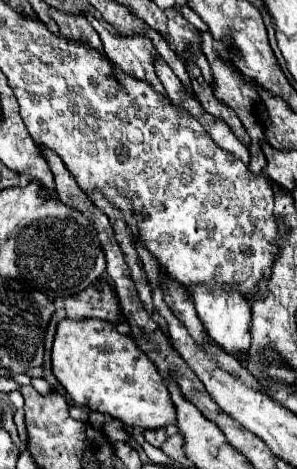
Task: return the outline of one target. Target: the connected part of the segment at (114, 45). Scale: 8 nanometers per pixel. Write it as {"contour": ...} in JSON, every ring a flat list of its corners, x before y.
{"contour":[[88,18,94,26,94,30,100,34,100,40,104,44,104,52,110,58,110,62,114,62,118,68,122,68,122,72,126,72,128,76,142,80,146,84,150,84,156,92,162,92,162,96,168,98,162,82,158,80,156,72,154,72,154,46,150,44,150,40,122,40,122,36,114,36,110,34,104,24,100,24,96,18]]}

